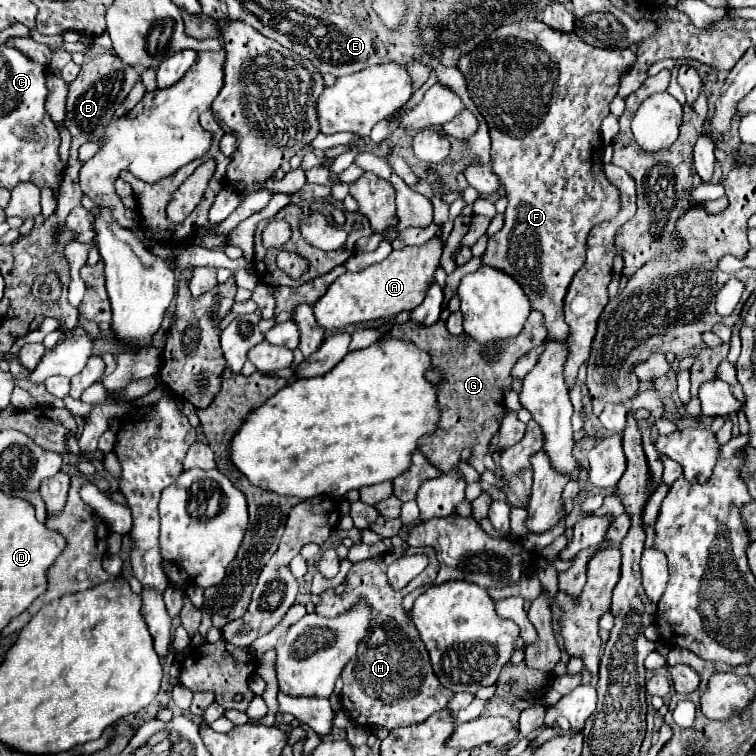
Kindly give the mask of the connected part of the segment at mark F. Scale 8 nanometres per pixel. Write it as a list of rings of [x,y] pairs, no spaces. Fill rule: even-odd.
[[[523,18],[521,22],[509,24],[509,26],[501,26],[497,28],[489,40],[481,42],[477,48],[473,48],[473,52],[465,54],[459,60],[459,70],[465,76],[467,88],[469,88],[469,96],[473,98],[475,106],[479,108],[479,112],[485,116],[487,126],[489,126],[489,134],[491,134],[491,164],[493,170],[497,172],[497,176],[501,178],[503,186],[505,186],[505,196],[509,200],[509,206],[505,210],[505,224],[503,228],[487,242],[487,250],[483,252],[481,264],[483,266],[491,266],[497,270],[507,272],[513,280],[517,280],[521,284],[521,288],[525,290],[525,294],[529,294],[529,302],[531,302],[531,310],[539,310],[545,318],[545,326],[547,326],[547,338],[545,342],[555,342],[555,340],[565,340],[565,336],[569,334],[569,328],[563,320],[563,298],[567,292],[567,286],[571,282],[571,278],[575,276],[575,272],[583,266],[585,262],[585,240],[587,234],[591,232],[593,226],[617,216],[617,210],[621,208],[621,196],[617,192],[617,188],[613,188],[613,184],[609,184],[609,178],[603,172],[603,162],[601,162],[601,154],[603,154],[603,140],[601,140],[601,120],[609,114],[609,104],[617,94],[619,88],[619,76],[625,68],[629,68],[635,62],[635,54],[625,48],[625,50],[603,50],[603,48],[595,48],[585,44],[583,40],[579,40],[575,34],[565,34],[559,32],[543,22],[531,22],[529,18]]]

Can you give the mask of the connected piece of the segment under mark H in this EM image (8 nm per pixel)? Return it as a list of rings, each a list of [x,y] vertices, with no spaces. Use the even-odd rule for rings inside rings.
[[[433,548],[425,550],[429,554],[429,566],[403,590],[393,590],[385,580],[389,562],[385,560],[385,554],[381,554],[377,558],[369,558],[351,566],[347,574],[347,590],[343,592],[343,596],[335,596],[333,590],[321,594],[323,600],[317,606],[317,612],[323,616],[339,616],[339,612],[349,610],[357,600],[365,600],[373,608],[373,624],[369,624],[365,640],[361,640],[361,644],[357,646],[357,654],[341,672],[341,678],[345,682],[341,690],[341,706],[351,712],[353,722],[359,726],[383,726],[387,730],[413,726],[443,710],[453,698],[453,692],[441,686],[437,676],[433,674],[429,654],[419,638],[419,632],[413,626],[409,614],[401,608],[401,600],[405,594],[423,584],[433,584],[439,572]]]

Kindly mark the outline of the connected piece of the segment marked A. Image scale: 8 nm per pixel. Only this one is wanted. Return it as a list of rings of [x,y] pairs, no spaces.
[[[433,238],[421,246],[393,250],[383,262],[371,264],[365,270],[345,272],[329,286],[321,300],[313,304],[317,324],[323,330],[339,330],[347,324],[391,318],[403,310],[417,308],[427,294],[427,286],[433,280],[433,272],[441,260],[441,252],[441,238]]]

